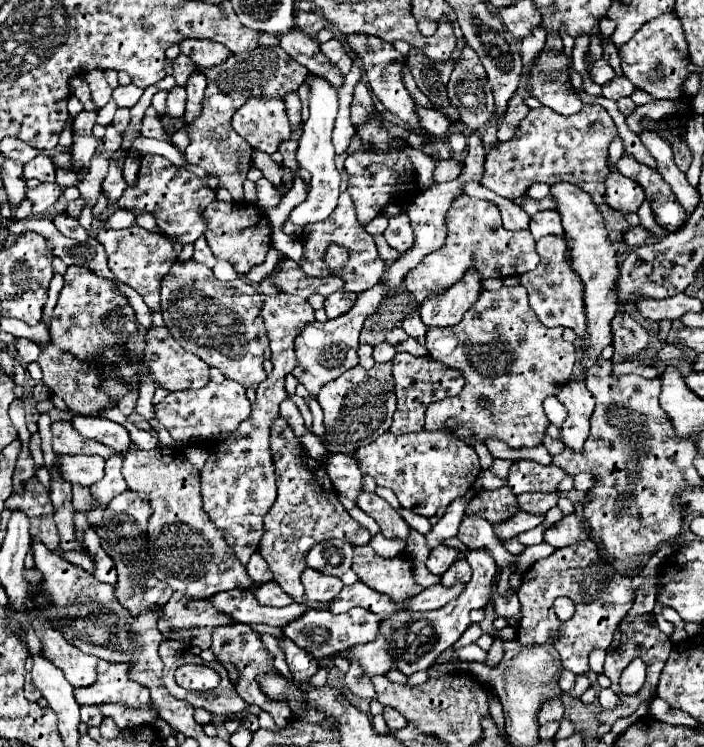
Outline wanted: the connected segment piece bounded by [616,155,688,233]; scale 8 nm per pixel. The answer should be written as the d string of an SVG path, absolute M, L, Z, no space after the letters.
M624 155L616 165L622 175L630 177L644 189L646 199L652 207L654 219L660 227L672 233L672 231L678 231L686 223L688 219L686 211L682 209L682 205L678 205L678 199L672 195L670 185L662 181L662 175L656 169L650 169L628 155Z

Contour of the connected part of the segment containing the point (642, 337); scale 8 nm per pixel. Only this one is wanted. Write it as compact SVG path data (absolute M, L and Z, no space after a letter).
M622 311L612 321L612 333L614 333L614 351L618 359L634 357L638 351L642 351L648 345L648 333L644 327L636 327L636 321L630 321L630 317Z

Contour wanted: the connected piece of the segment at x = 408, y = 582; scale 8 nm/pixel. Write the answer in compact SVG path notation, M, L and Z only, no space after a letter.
M370 545L354 547L352 569L362 583L392 597L392 601L406 601L424 589L422 585L414 583L412 561L406 555L382 559Z

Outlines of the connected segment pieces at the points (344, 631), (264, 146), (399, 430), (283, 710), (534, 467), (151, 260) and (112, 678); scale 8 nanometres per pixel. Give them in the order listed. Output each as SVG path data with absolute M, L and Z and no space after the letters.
M354 607L346 613L340 613L340 615L334 615L330 611L318 611L318 609L310 609L306 611L300 619L292 621L288 627L284 627L282 631L286 633L288 639L292 639L298 647L306 649L308 653L314 655L314 659L324 659L324 657L330 657L334 655L336 651L342 651L342 649L348 649L348 647L354 647L358 643L368 643L368 641L374 641L378 637L378 615L376 613L370 613L362 607Z
M248 99L232 117L232 127L234 131L246 139L252 149L258 149L272 155L278 151L278 145L286 139L290 139L290 125L288 125L288 117L286 117L286 109L284 109L284 101L282 99Z
M398 353L392 363L394 363L394 383L396 383L398 407L396 407L390 431L396 435L420 431L424 427L426 407L432 401L440 401L440 399L458 395L464 387L462 373L458 373L456 369L448 369L446 365L442 365L438 361L432 361L430 357L412 357L410 353Z
M234 623L234 625L226 625L226 627L218 627L214 629L214 635L212 635L212 651L216 653L218 661L222 663L234 663L236 665L236 671L238 671L238 685L236 685L236 691L238 695L246 701L246 703L252 703L252 705L258 705L262 711L270 713L276 727L284 727L286 723L290 723L292 719L292 711L288 705L280 703L280 701L270 701L262 691L260 691L260 685L256 681L256 675L258 673L266 673L266 671L272 671L274 665L272 665L272 657L270 653L264 649L262 641L258 641L258 633L254 633L248 625L242 625L242 623Z
M516 461L508 475L510 489L520 495L526 491L554 493L556 485L566 477L566 471L556 465L540 465L534 461Z
M136 223L128 229L120 229L120 231L100 227L96 239L104 245L104 249L108 253L108 265L110 265L112 273L120 281L134 287L150 309L160 309L160 281L170 271L170 265L176 261L176 251L174 251L172 243L164 235L150 233L142 227L138 227Z
M98 663L98 681L84 689L74 689L78 705L122 703L126 707L142 708L150 701L150 691L128 677L126 663Z

